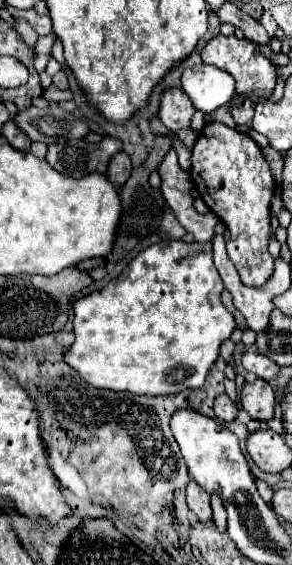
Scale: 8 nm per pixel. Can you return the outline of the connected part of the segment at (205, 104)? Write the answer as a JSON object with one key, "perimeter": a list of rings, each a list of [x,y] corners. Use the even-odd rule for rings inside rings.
{"perimeter":[[[195,65],[183,71],[181,87],[193,101],[195,109],[211,113],[213,109],[225,105],[235,93],[235,79],[215,67]]]}

